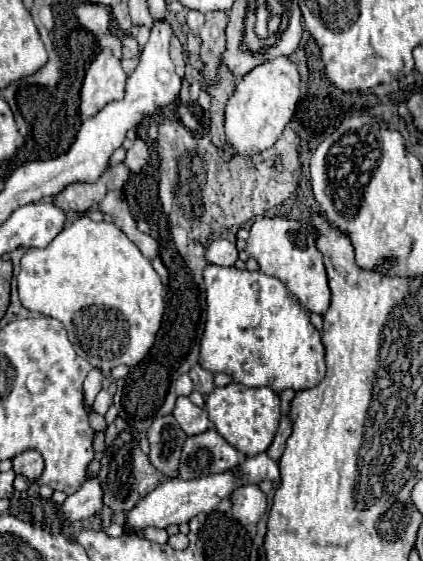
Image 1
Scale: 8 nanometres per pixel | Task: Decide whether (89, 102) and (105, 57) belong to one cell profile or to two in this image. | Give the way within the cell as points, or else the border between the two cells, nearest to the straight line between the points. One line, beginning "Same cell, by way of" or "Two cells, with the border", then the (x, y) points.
Same cell, by way of (89, 78)

